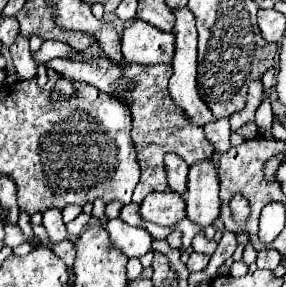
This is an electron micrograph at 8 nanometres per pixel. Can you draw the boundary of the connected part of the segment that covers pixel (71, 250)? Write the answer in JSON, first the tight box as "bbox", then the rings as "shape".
{"bbox":[49,241,75,269],"shape":[[[61,241],[61,243],[51,243],[49,249],[61,257],[65,261],[65,265],[71,269],[73,267],[73,257],[75,257],[75,245],[69,243],[69,241]]]}

